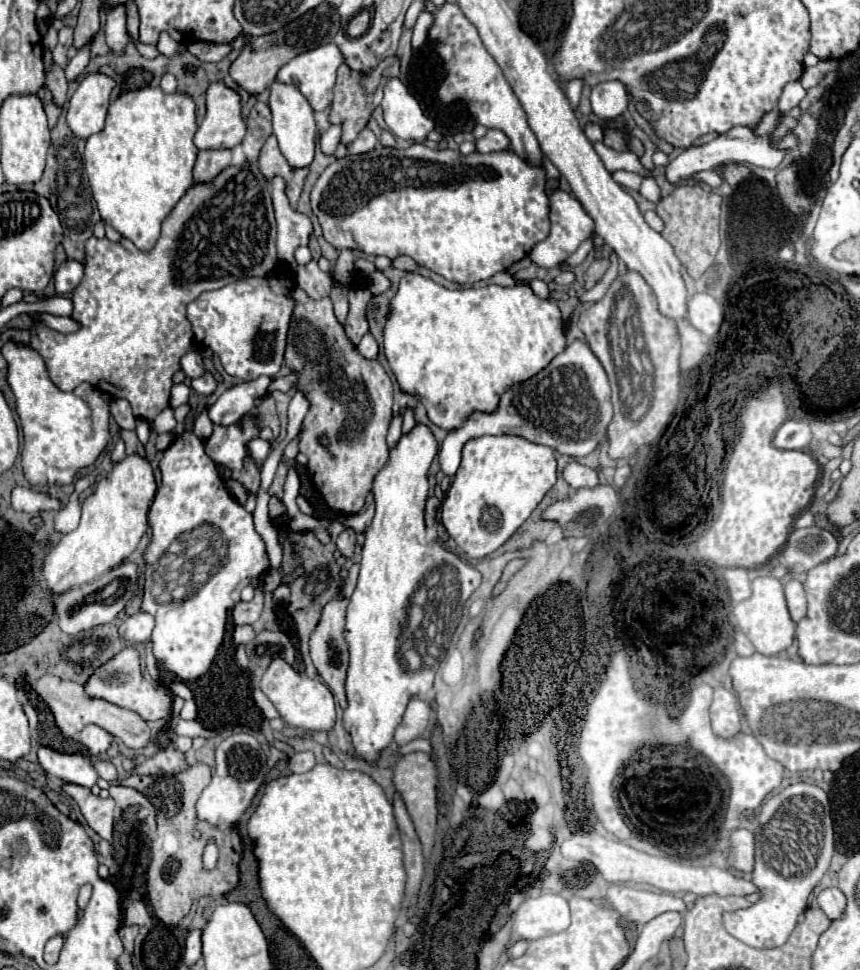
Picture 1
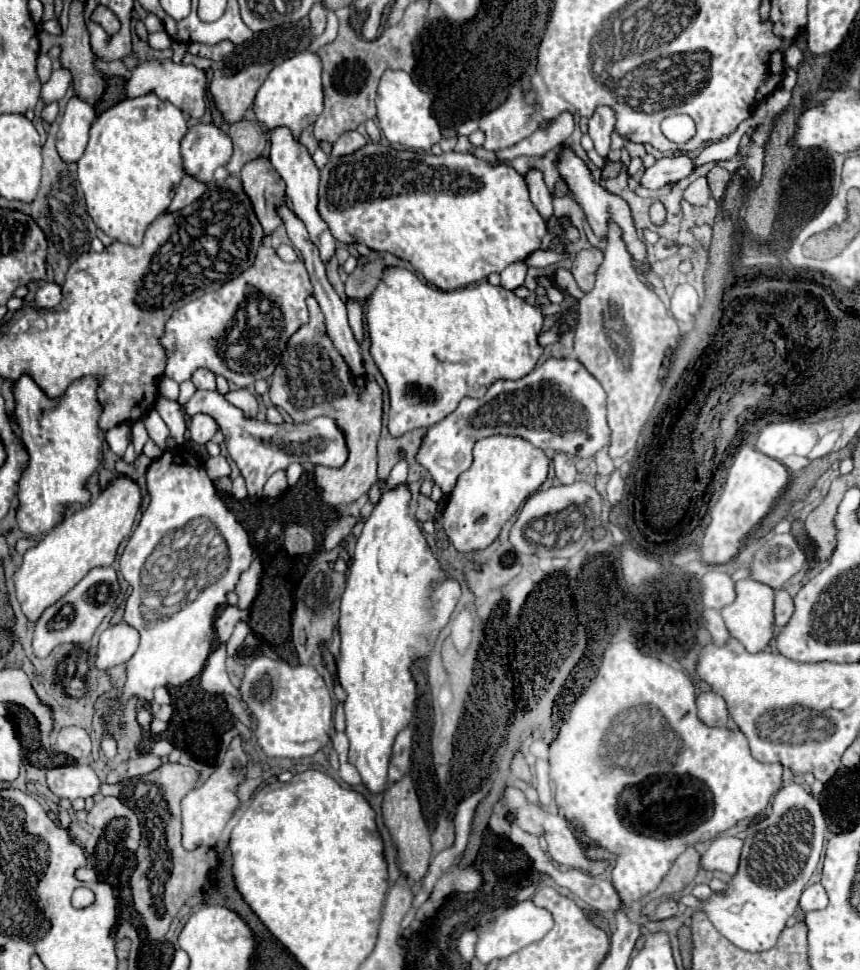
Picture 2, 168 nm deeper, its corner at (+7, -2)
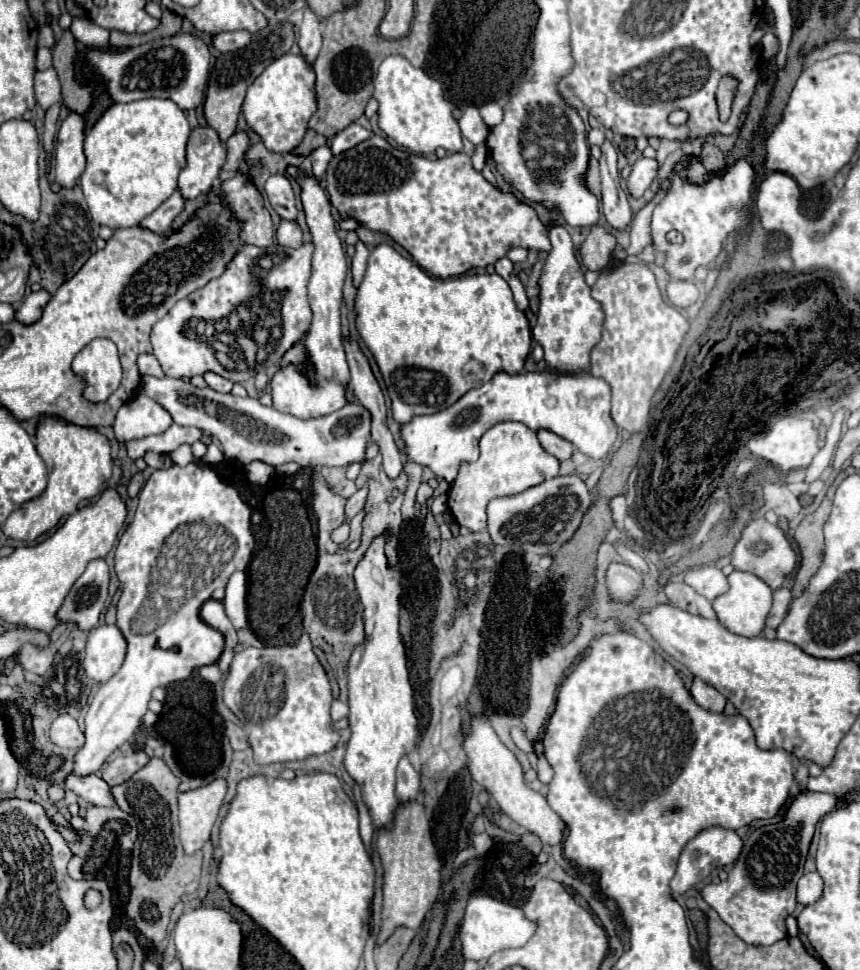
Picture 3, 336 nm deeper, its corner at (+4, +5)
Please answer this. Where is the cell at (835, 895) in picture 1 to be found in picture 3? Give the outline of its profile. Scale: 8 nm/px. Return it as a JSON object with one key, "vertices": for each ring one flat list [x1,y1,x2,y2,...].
{"vertices":[[810,872,810,874,804,874,800,880,798,880,798,902,800,904,814,904,822,898,822,890,824,890,824,882,820,878,818,872]]}

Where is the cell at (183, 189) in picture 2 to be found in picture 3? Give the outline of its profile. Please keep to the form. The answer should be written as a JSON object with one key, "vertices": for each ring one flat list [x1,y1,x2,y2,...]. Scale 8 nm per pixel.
{"vertices":[[176,190,148,218,142,220,142,226,156,230,156,232,166,232,170,228,170,224,184,212,184,206,186,206,186,198,180,194,180,190]]}

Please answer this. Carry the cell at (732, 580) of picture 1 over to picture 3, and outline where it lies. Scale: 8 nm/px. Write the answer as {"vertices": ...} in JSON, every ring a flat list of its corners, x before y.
{"vertices":[[700,566,686,572,684,582,710,602,728,592,728,578,716,566]]}

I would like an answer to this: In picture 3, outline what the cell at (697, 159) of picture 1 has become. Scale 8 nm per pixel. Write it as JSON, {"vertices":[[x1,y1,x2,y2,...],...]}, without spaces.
{"vertices":[[640,158,634,166,632,166,632,174,628,178,628,188,630,194,640,198,648,186,652,184,652,180,658,176,658,162,650,160,650,158]]}

